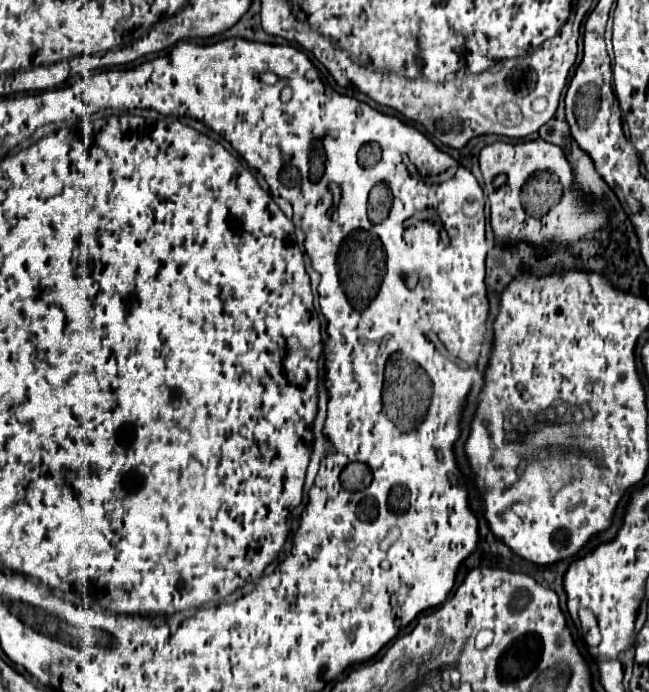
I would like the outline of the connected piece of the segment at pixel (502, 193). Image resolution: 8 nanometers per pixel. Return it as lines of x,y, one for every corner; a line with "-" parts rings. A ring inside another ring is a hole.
529,140
519,144
509,142
495,142
491,146
485,146
479,154
479,168
483,174
485,190
489,194
490,224
497,242
503,246
517,244
519,240
527,240
531,244
547,244
547,242
575,242
583,234
597,230
605,224
605,212
601,206
595,206
593,210
585,208
583,194
571,192
573,184
573,168
569,166
567,158
563,156
563,150
555,144
549,144
545,140
-
549,171
559,178
563,186
563,195
557,205
541,218
536,218
525,212
523,202
519,202
519,190
523,190
523,182
531,178
535,172
-
589,212
589,214
585,214

